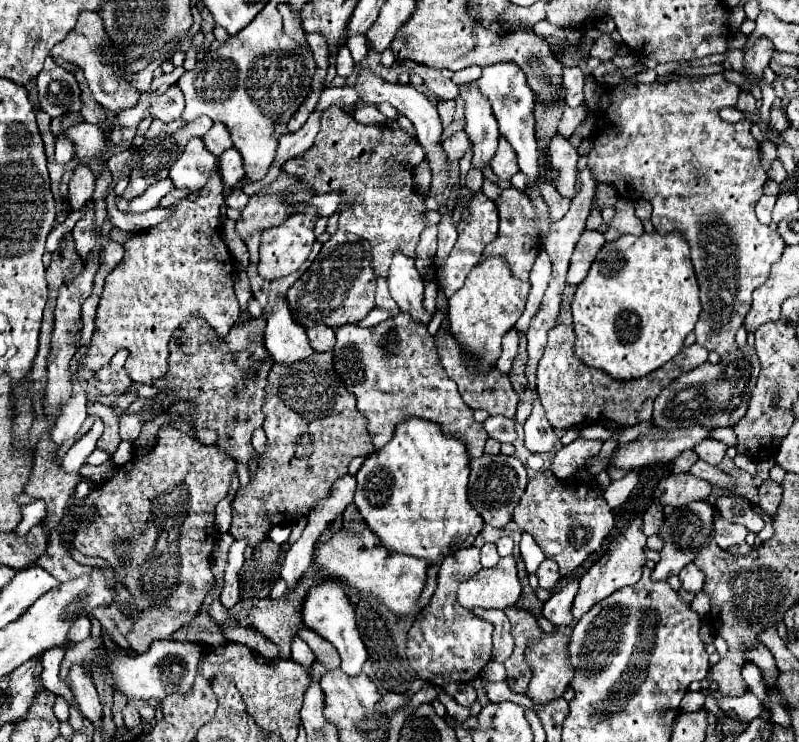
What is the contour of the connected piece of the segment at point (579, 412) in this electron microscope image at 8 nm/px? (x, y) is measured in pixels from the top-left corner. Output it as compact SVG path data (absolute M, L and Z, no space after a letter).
M555 325L549 331L549 341L537 367L537 391L545 407L545 415L549 423L559 429L569 429L573 425L589 425L601 419L611 419L617 425L635 425L637 411L645 399L655 399L673 379L707 361L709 353L705 347L695 343L691 347L683 347L679 355L675 355L655 373L633 381L617 381L605 371L579 361L579 357L575 355L575 339L577 335L573 331L573 325Z

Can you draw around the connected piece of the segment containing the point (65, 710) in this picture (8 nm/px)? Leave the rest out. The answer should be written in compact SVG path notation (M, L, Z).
M57 695L55 705L53 705L53 711L55 711L55 717L59 721L67 721L69 719L69 703L61 695Z

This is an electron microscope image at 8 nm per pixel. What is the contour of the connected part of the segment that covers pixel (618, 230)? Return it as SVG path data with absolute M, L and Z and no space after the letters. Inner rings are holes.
M619 199L615 203L615 217L609 221L609 229L603 233L607 241L617 239L619 235L641 235L643 233L643 225L641 219L635 215L633 209L633 201L629 199Z

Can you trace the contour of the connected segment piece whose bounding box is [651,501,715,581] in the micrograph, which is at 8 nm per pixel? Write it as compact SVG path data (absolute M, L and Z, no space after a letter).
M695 501L695 503L689 503L687 507L677 507L671 515L665 517L663 527L659 529L659 537L663 539L663 549L661 549L661 559L655 565L651 575L653 581L665 581L673 575L679 575L679 571L687 563L693 563L701 547L713 535L713 519L715 519L715 507L709 501Z

